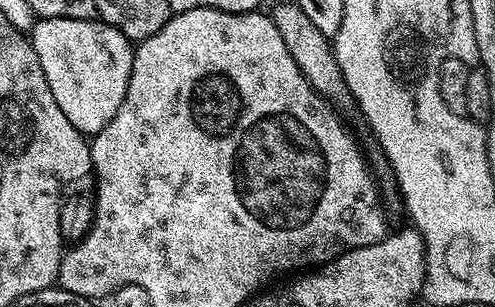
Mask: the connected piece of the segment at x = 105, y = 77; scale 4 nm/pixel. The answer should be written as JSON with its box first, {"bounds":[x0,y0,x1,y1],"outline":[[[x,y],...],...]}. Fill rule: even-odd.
{"bounds":[29,17,135,134],"outline":[[[44,17],[36,20],[30,26],[29,40],[37,51],[37,59],[41,59],[41,71],[45,71],[45,79],[49,83],[49,91],[53,91],[53,99],[57,99],[57,107],[65,111],[65,119],[69,119],[69,123],[73,123],[73,127],[77,127],[81,134],[100,133],[109,119],[117,115],[121,99],[125,99],[135,58],[133,42],[103,21],[82,21],[68,17]]]}

